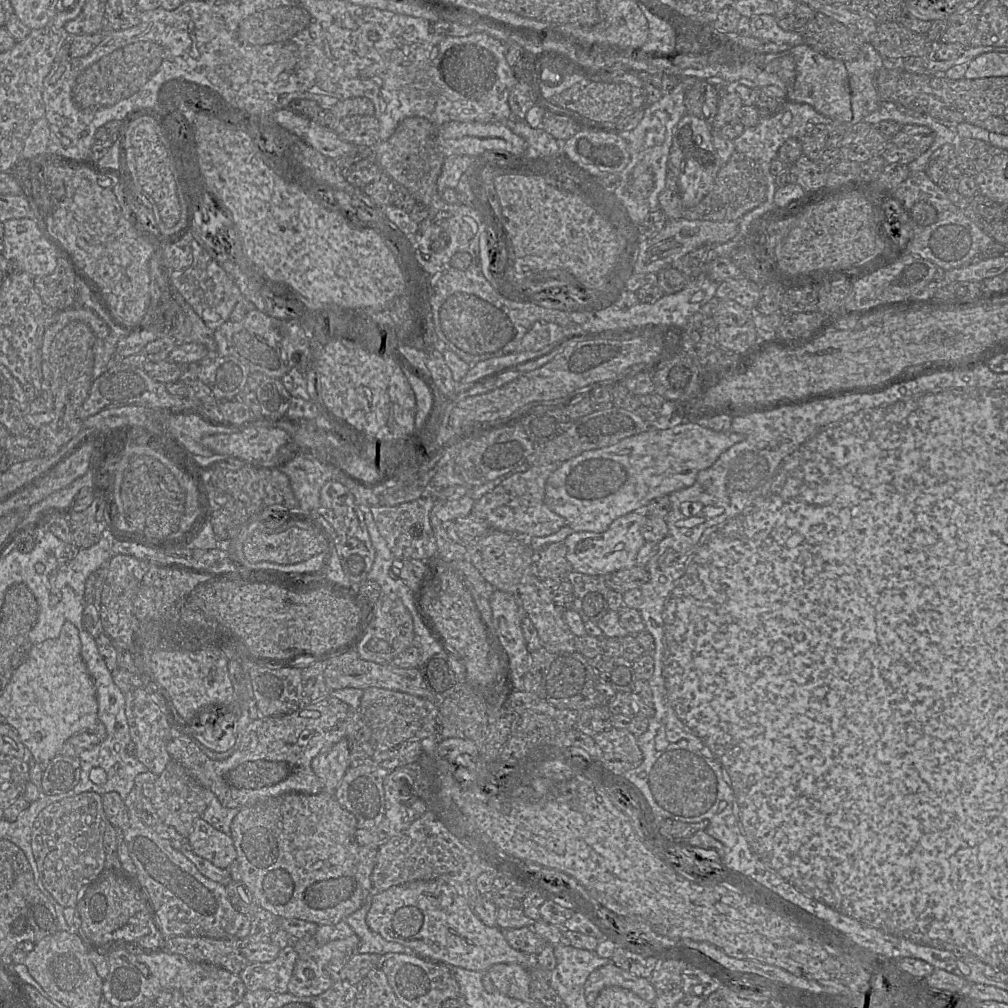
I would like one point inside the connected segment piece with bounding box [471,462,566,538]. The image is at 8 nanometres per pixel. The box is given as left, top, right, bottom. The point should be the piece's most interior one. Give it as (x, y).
(516, 506)

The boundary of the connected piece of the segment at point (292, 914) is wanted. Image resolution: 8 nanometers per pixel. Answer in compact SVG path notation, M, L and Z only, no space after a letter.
M290 792L270 797L251 806L241 808L234 817L231 823L230 836L233 839L237 857L227 869L233 881L242 882L251 890L262 909L273 913L279 918L296 918L314 922L319 926L337 924L358 910L374 892L371 874L376 864L377 849L362 846L356 842L356 826L357 820L355 816L343 808L334 795L329 795L326 792L318 794Z

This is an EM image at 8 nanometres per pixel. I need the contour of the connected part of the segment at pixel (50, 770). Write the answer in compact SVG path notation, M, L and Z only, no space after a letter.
M58 754L45 766L41 779L43 795L56 795L73 789L80 780L81 766L79 756Z

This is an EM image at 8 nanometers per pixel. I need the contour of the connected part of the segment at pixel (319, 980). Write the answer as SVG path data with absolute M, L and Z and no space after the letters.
M355 934L344 939L327 943L318 943L314 937L308 939L294 939L292 943L298 954L298 958L288 984L288 992L297 997L317 996L326 992L334 984L334 981L327 971L328 964L331 961L347 963L348 960L357 953L359 942L360 940Z

